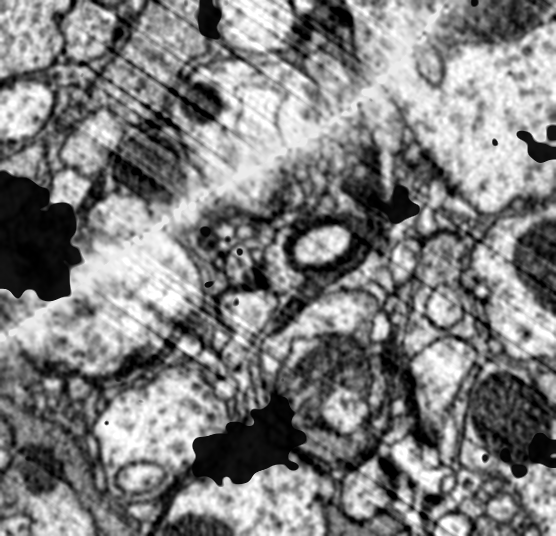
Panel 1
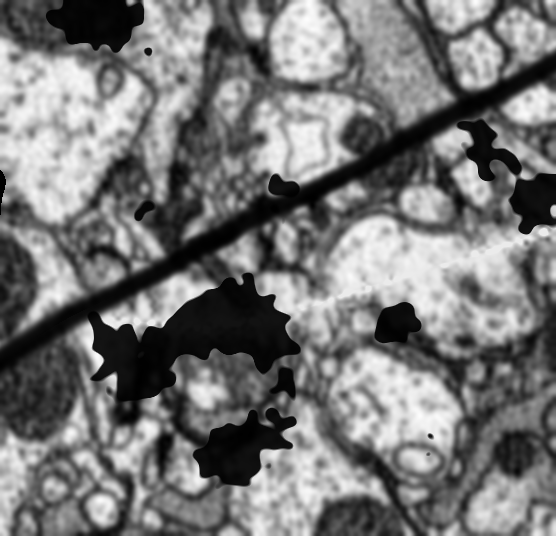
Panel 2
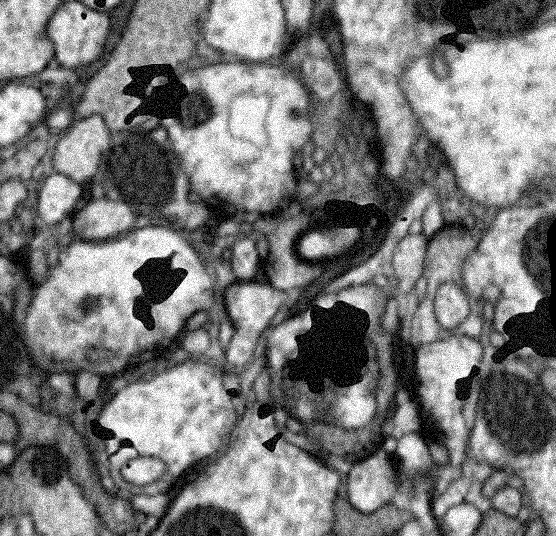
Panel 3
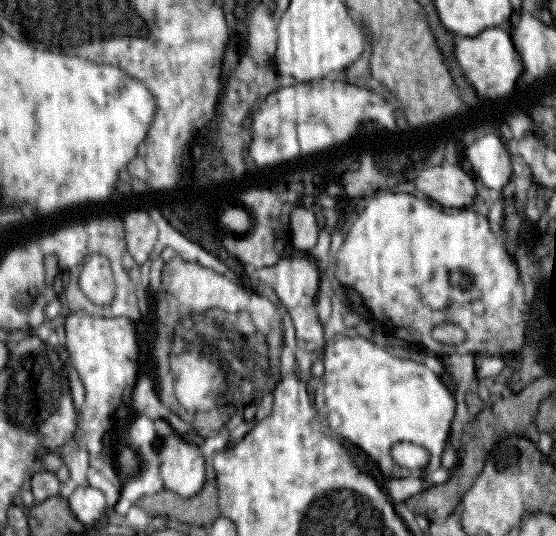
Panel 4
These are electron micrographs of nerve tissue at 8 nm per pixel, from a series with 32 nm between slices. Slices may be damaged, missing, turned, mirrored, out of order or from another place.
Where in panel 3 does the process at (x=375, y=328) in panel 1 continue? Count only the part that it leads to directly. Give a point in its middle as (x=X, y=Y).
(x=389, y=321)

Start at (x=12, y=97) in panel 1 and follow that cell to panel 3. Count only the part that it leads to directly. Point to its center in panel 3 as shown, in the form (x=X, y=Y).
(x=0, y=121)

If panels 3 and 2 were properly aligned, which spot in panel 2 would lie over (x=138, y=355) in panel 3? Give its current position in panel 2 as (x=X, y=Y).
(x=423, y=340)

